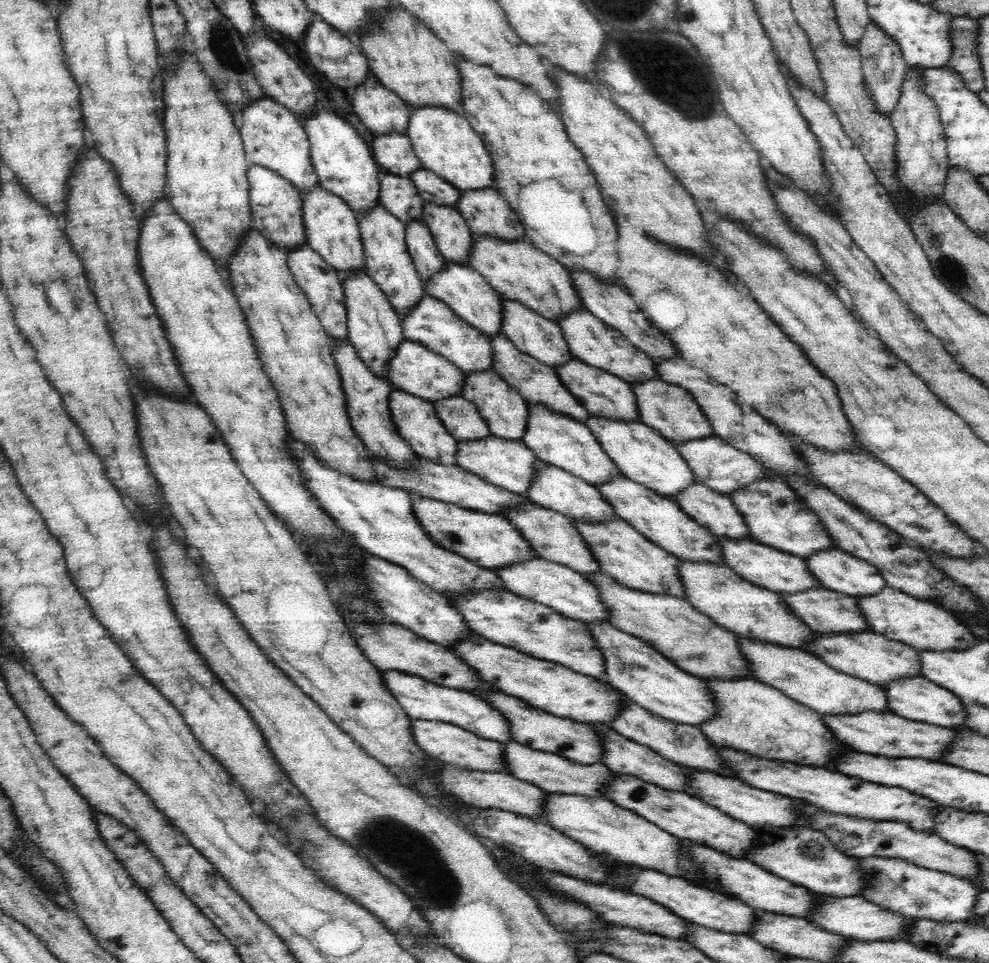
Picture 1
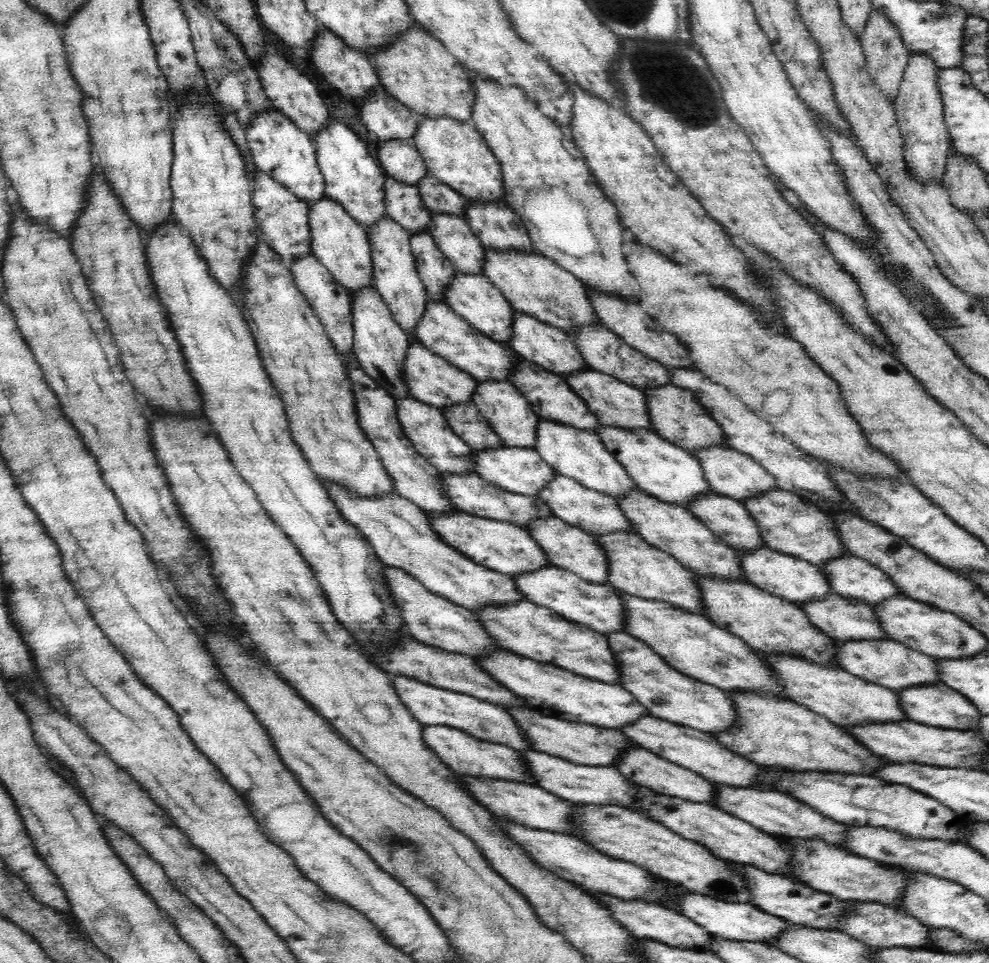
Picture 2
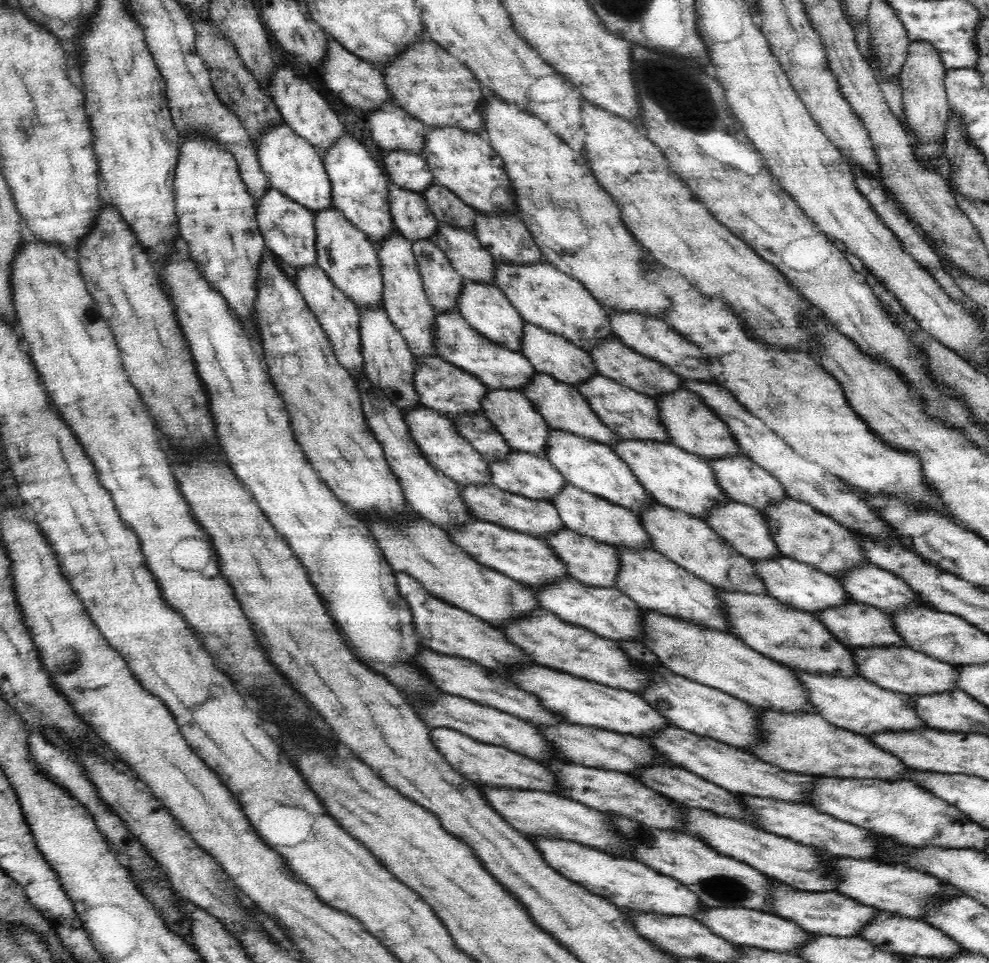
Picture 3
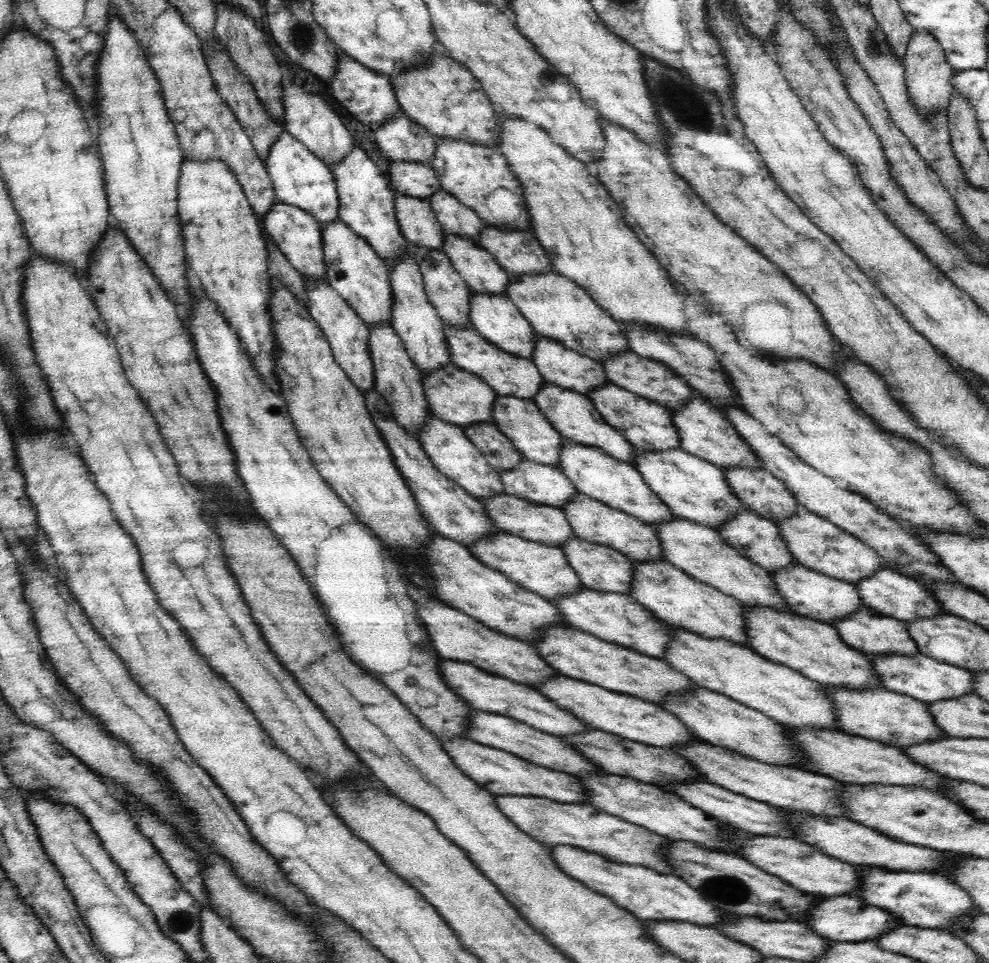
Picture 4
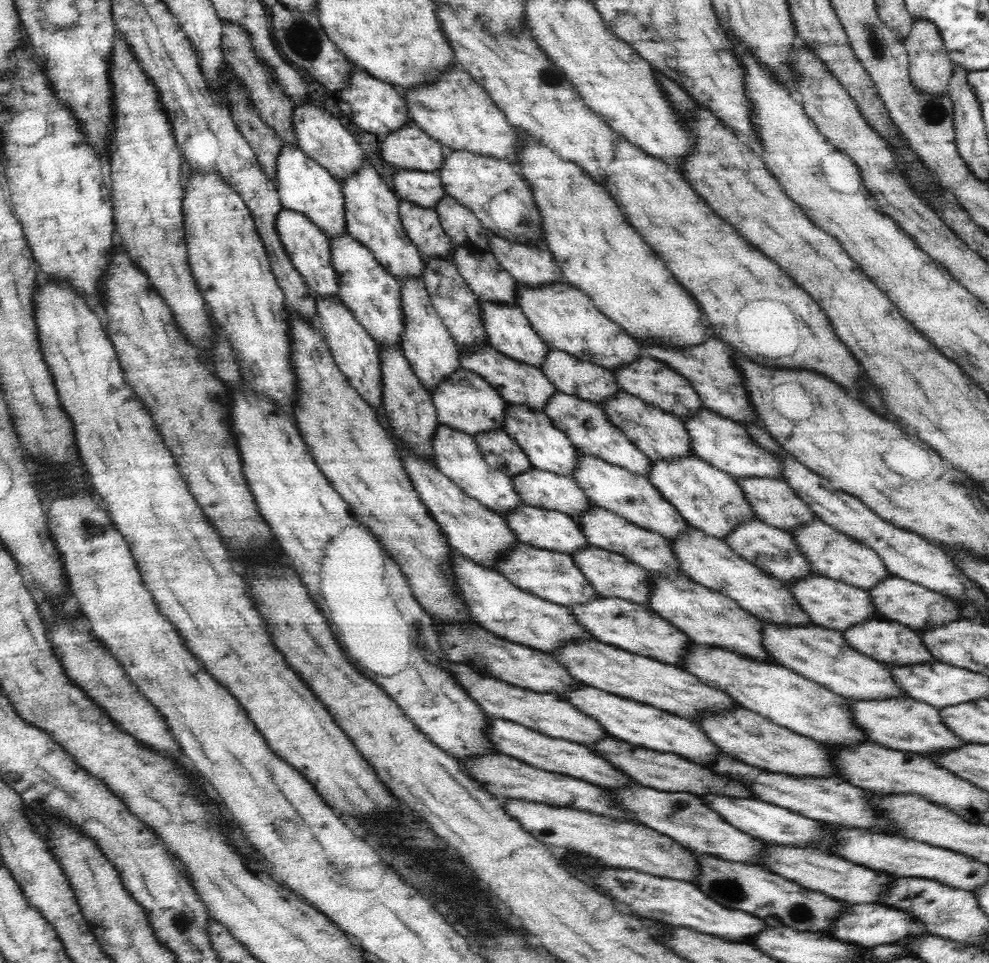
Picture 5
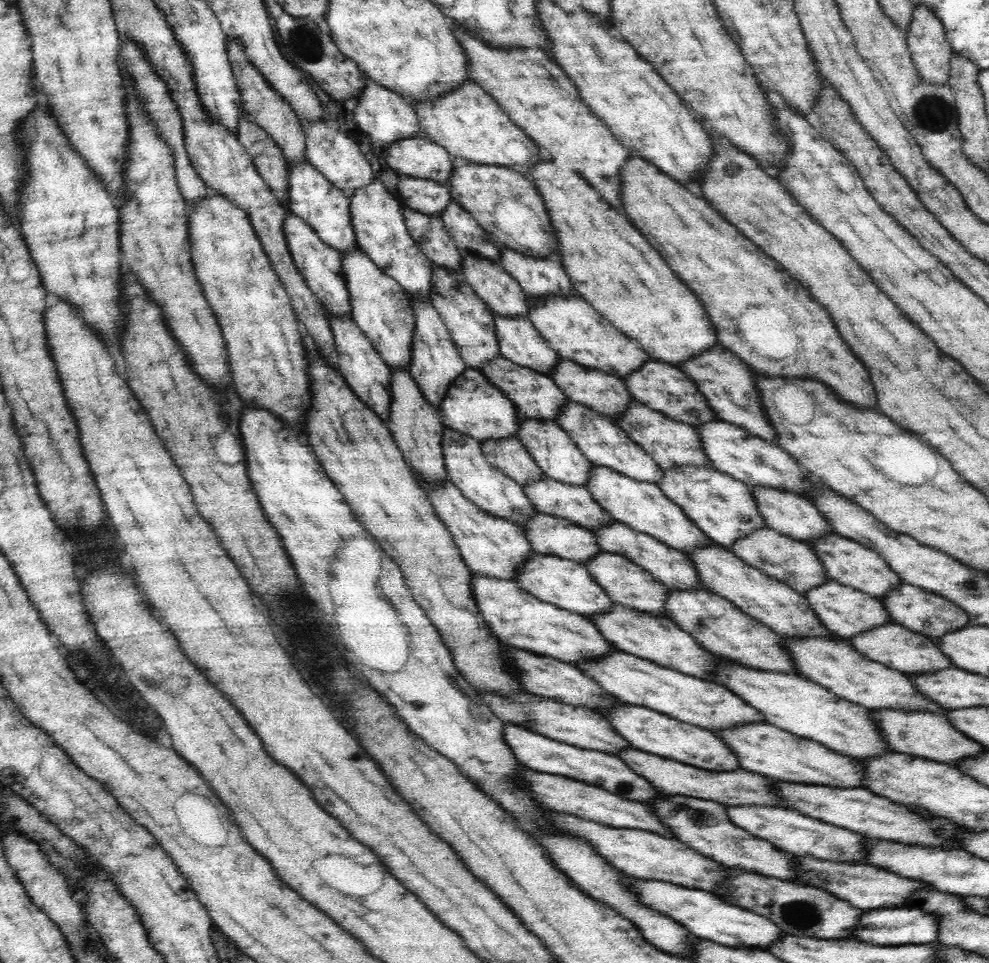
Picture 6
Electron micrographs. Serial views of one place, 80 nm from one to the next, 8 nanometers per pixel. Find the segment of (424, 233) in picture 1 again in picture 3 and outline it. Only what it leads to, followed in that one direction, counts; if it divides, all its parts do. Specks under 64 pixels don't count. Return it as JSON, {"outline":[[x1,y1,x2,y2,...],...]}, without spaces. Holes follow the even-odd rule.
{"outline":[[428,240,413,243,413,251,427,300,435,312,460,316,458,300,462,296,464,283,444,251]]}

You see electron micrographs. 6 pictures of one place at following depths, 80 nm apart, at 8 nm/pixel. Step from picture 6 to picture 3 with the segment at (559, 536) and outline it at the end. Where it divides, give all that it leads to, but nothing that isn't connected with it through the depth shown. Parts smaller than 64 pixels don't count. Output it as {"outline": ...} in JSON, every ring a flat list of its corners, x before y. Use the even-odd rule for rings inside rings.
{"outline":[[468,485,460,487,463,501,467,503,471,515,477,518,478,521,492,522,506,529,539,539,566,529,564,521,560,518,554,503,524,498,523,496,500,490,495,485,484,485,482,487]]}

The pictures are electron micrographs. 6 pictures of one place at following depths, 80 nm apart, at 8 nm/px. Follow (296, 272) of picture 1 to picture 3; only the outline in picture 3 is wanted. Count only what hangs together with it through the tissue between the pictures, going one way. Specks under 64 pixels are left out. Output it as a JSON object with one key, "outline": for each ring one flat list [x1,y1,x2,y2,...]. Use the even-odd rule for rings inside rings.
{"outline":[[319,265,297,269,297,276,295,286,326,333,336,360,354,377,355,382,366,379,360,339,360,310,328,279]]}

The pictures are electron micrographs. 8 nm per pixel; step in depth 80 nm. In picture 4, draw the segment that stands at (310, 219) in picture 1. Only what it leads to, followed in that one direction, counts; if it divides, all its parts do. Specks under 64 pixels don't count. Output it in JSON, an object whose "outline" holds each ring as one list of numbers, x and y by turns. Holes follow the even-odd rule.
{"outline":[[339,218,334,222,321,225,324,264,329,286,338,292,338,295,359,315,364,324,370,327,391,326,392,306,394,306,394,293,390,281,390,267,372,247,353,233]]}

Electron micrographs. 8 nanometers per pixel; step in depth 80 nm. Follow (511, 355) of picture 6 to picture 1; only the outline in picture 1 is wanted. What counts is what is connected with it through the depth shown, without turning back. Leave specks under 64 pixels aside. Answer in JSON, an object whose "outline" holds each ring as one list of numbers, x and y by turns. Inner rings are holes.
{"outline":[[448,263,430,282,424,285,425,295,432,296,446,304,453,314,480,330,488,338,504,332,504,299,492,288,488,280,468,265]]}

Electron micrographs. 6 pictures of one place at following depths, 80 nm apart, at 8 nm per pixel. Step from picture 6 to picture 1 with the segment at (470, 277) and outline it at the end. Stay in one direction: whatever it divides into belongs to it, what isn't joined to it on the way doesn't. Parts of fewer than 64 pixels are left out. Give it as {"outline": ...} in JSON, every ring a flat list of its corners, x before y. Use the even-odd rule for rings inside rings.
{"outline":[[426,203,423,206,422,222,428,227,438,250,448,263,469,266,471,248,474,247,474,235,457,209]]}

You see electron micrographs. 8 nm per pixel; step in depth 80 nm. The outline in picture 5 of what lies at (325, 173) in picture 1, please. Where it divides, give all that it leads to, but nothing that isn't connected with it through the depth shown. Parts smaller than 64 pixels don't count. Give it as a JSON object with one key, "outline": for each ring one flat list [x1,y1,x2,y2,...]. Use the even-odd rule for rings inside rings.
{"outline":[[364,160,359,173,348,177,341,187,345,200,347,233,352,239,370,249,370,253,384,270,400,282,406,280,424,282,425,259,404,230,399,215,400,198,390,190,382,176]]}

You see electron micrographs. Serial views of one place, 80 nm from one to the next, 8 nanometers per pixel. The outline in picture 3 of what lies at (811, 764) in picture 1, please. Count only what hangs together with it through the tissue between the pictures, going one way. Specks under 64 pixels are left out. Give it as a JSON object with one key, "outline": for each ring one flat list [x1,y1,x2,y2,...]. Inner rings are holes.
{"outline":[[762,711,763,743,754,747,751,754,781,770,826,778,852,778,856,780,882,780,888,782,915,780,916,770,902,763,896,755,882,750,870,736,854,734,830,724,818,715,795,715]]}

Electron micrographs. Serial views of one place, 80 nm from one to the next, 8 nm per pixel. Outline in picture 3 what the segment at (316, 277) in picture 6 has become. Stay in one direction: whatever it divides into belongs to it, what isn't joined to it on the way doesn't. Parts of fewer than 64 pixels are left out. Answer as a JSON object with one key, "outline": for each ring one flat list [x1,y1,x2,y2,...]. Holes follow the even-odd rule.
{"outline":[[271,188,256,205,255,215,265,245,281,262,296,269,318,265,315,215,312,211]]}

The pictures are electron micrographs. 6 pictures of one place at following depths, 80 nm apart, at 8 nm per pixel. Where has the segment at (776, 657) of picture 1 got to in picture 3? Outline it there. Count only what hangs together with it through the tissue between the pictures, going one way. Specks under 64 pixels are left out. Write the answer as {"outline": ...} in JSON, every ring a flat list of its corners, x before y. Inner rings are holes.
{"outline":[[794,671,803,682,803,686,807,686,811,694,809,700,815,706,815,710,824,720,838,728,866,736,932,729,916,712,913,697,907,694,884,690,862,677,820,677,804,671]]}

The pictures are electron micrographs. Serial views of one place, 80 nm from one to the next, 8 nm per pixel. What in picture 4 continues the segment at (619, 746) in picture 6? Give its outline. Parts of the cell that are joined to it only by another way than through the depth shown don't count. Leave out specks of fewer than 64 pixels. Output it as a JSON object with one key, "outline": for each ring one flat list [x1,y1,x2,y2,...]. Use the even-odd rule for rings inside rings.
{"outline":[[443,659,439,664,439,669,450,690,464,698,472,709,490,714,506,715,506,717,524,722,528,726,540,730,540,732,560,738,593,730,587,726,586,722,578,720,569,710,564,710,554,704,536,688,512,682,508,678,491,675,470,663,462,664,461,662]]}

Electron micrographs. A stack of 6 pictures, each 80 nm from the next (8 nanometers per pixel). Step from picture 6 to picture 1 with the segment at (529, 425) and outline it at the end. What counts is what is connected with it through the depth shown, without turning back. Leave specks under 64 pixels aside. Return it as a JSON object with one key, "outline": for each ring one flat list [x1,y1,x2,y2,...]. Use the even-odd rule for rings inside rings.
{"outline":[[494,370,472,373,465,378,463,397,474,403,480,416,488,424,491,434,501,439,523,443,524,433,528,430,530,422,530,405,522,395]]}

